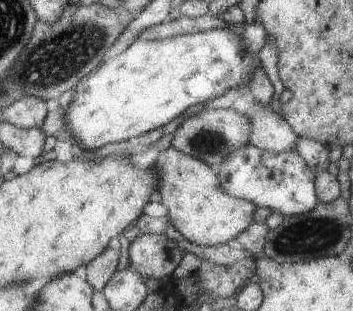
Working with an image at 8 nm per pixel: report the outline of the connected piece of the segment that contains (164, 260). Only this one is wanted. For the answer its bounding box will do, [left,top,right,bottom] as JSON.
[128,233,184,280]

